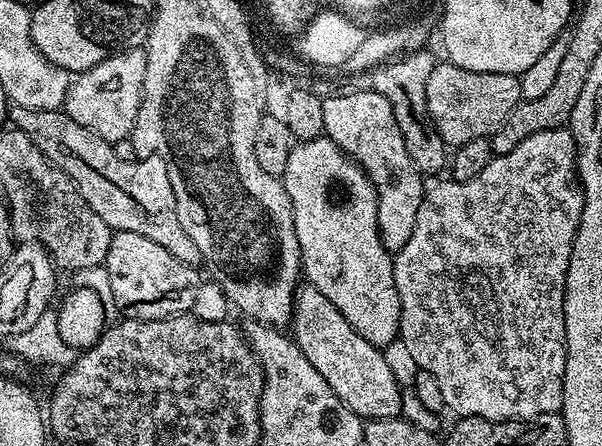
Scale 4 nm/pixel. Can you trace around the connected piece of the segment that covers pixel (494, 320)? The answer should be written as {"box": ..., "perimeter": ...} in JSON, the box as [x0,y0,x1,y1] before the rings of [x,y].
{"box":[392,127,584,422],"perimeter":[[[567,127],[542,130],[538,134],[530,134],[530,138],[526,138],[526,142],[518,142],[518,146],[514,146],[514,150],[510,150],[510,154],[493,156],[492,161],[486,166],[486,170],[482,170],[482,174],[478,174],[478,178],[470,178],[466,182],[458,182],[451,178],[444,179],[436,182],[441,182],[441,184],[436,184],[433,188],[431,185],[425,191],[422,198],[422,206],[418,206],[418,219],[414,222],[414,234],[410,234],[406,246],[402,246],[402,250],[395,253],[392,261],[394,282],[396,283],[398,298],[400,299],[400,334],[398,338],[402,342],[406,342],[406,347],[410,349],[410,355],[414,358],[417,369],[429,371],[434,376],[435,381],[438,382],[439,389],[442,390],[444,407],[456,410],[462,418],[465,416],[477,416],[478,418],[503,422],[505,420],[532,420],[534,417],[541,416],[542,414],[560,412],[564,407],[564,371],[566,370],[566,322],[564,321],[566,270],[570,266],[570,254],[574,246],[576,231],[580,225],[580,215],[584,209],[584,197],[581,189],[578,187],[578,173],[576,171],[576,139],[573,138],[571,131]]]}

